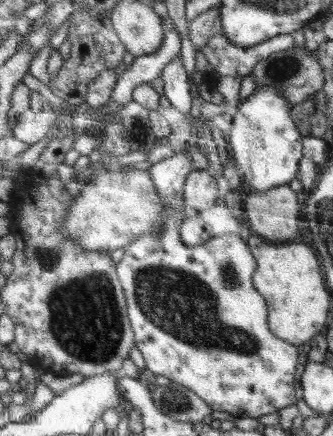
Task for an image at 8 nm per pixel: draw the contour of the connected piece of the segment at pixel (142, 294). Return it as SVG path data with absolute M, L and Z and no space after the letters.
M186 150L176 153L151 165L147 171L151 177L153 187L156 194L161 198L161 204L165 206L165 221L161 223L161 231L155 233L145 233L135 238L133 242L126 247L123 260L117 265L117 272L121 282L124 284L126 295L128 296L129 316L131 317L133 332L136 332L136 343L139 352L143 355L145 368L151 370L153 374L165 376L171 382L176 382L185 386L189 390L193 390L199 398L205 401L212 410L228 412L237 418L260 418L265 414L271 414L275 410L281 410L285 406L295 405L298 398L296 397L296 370L299 368L297 362L297 349L289 341L277 338L268 328L268 312L265 299L253 286L252 276L257 268L255 257L251 254L249 247L243 239L233 234L223 234L216 238L211 238L207 243L198 245L186 245L181 240L180 227L187 217L188 208L184 204L184 183L187 176L195 170L191 155Z

